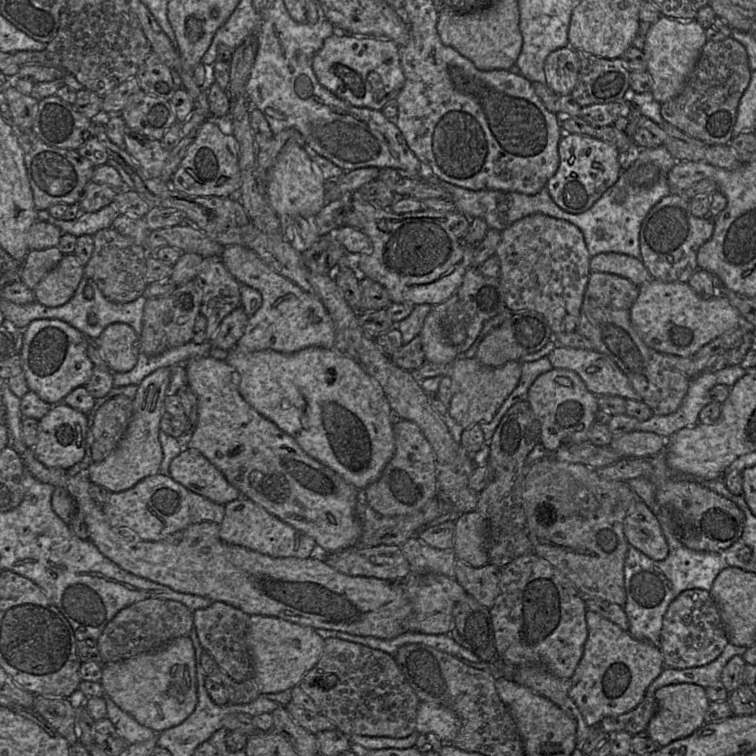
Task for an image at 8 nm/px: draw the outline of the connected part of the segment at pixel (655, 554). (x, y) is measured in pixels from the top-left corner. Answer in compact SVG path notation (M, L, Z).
M636 500L624 521L624 535L629 546L650 559L663 561L668 556L668 544L660 523L653 511Z

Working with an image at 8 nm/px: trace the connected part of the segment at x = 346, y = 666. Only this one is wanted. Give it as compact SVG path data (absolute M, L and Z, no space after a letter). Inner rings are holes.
M339 638L325 639L317 664L298 686L327 717L346 734L405 738L416 731L420 700L406 680L394 656Z

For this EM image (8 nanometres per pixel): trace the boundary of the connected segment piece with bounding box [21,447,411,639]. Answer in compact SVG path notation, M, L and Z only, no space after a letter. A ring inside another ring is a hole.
M26 448L25 451L21 454L21 458L23 460L23 463L25 465L25 470L27 473L31 474L35 479L42 483L50 484L55 488L63 488L65 489L74 499L77 509L82 512L83 518L85 520L85 523L87 525L88 529L88 540L91 541L96 548L100 551L100 553L111 560L113 563L118 565L120 568L123 570L130 572L136 576L157 582L161 585L168 586L174 591L181 592L181 593L188 593L188 594L193 594L193 595L198 595L202 596L205 598L208 598L212 601L220 601L227 603L229 605L232 605L233 607L236 607L243 611L244 613L250 615L264 615L264 616L272 616L272 617L278 617L284 620L287 620L289 622L297 623L303 626L310 626L314 629L326 629L326 630L335 630L335 631L341 631L341 632L346 632L352 635L358 635L358 636L372 636L380 639L392 639L397 637L398 635L406 632L404 631L403 627L403 621L409 616L411 612L411 606L409 601L407 600L405 596L405 591L404 590L399 590L396 587L394 587L391 584L391 581L387 581L384 579L378 579L374 577L364 577L364 576L349 576L346 575L340 571L337 571L334 569L332 566L326 563L326 561L322 558L322 555L315 555L313 557L307 558L307 559L300 559L300 558L295 558L295 557L286 557L286 558L274 558L270 557L268 555L264 555L261 553L258 553L256 551L237 546L237 545L232 545L223 542L220 539L219 536L219 531L220 531L220 525L214 522L200 522L196 524L189 525L185 527L184 529L181 529L167 538L157 541L157 542L152 542L152 541L128 541L121 537L118 534L118 529L122 528L114 528L112 527L107 518L105 517L102 507L91 497L89 488L90 488L90 481L86 477L86 474L83 472L77 472L75 470L65 470L62 468L48 468L45 465L43 465L41 462L39 462L34 453L32 448Z

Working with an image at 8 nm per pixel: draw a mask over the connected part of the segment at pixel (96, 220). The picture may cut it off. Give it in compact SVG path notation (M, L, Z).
M107 205L96 212L84 212L70 221L53 219L53 224L60 228L63 234L68 233L76 237L81 235L93 236L102 229L112 227L114 220L120 215L111 205Z

